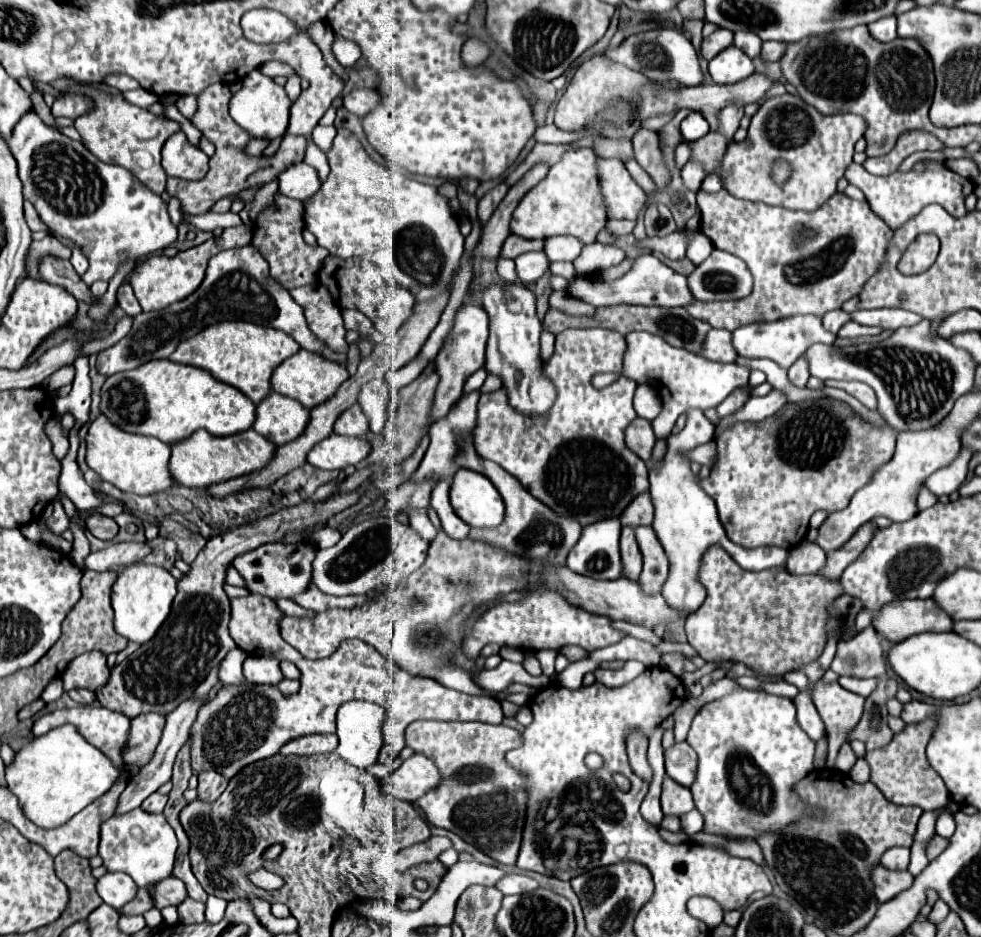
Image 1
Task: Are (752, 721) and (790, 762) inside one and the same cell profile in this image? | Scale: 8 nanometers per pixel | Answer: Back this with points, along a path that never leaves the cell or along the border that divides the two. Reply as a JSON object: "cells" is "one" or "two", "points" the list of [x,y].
{"cells":"one","points":[[787,762]]}

